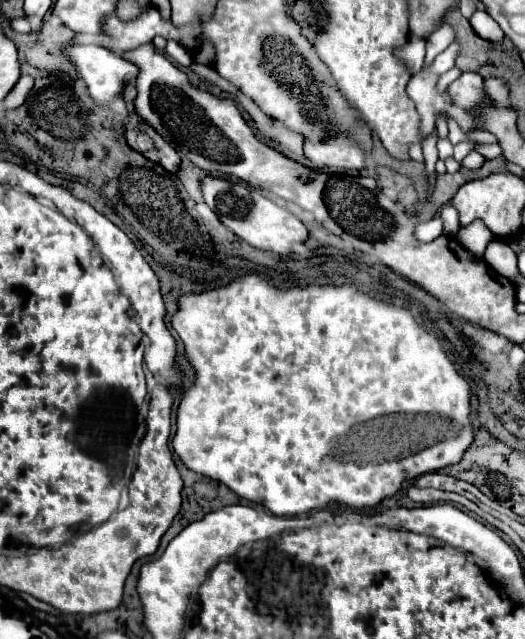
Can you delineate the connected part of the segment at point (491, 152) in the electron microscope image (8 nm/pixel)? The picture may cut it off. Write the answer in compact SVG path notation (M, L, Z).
M478 143L475 151L481 154L485 159L494 159L496 157L503 157L503 152L498 144L484 144Z

